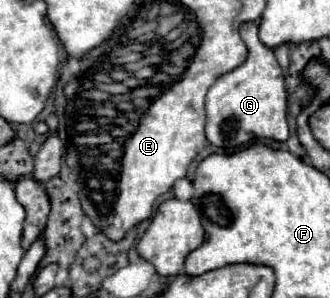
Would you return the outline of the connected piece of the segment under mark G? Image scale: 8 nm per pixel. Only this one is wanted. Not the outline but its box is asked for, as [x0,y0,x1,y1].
[205,23,289,149]

